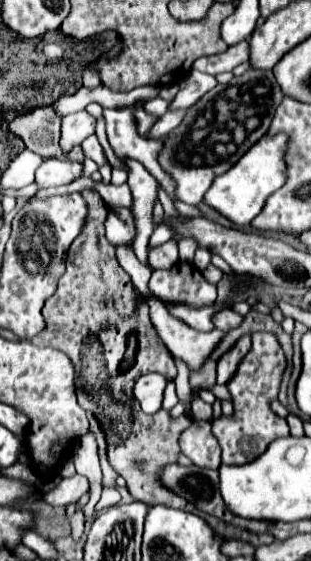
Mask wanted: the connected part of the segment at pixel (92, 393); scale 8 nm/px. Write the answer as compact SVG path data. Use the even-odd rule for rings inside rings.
M82 190L82 198L88 204L86 224L80 236L72 242L66 256L66 272L58 282L58 290L46 300L42 316L46 328L32 338L36 346L58 348L70 356L78 372L78 402L84 410L98 416L108 438L108 460L114 470L126 478L130 494L148 504L166 504L192 512L192 506L184 506L182 500L166 490L158 482L158 474L164 464L176 462L180 454L178 438L190 420L170 420L170 416L148 416L138 404L118 404L116 372L124 352L124 338L134 330L136 316L142 312L142 304L134 300L134 288L128 272L118 264L114 246L104 238L104 218L108 206L94 194L94 190ZM106 302L108 306L102 306Z

